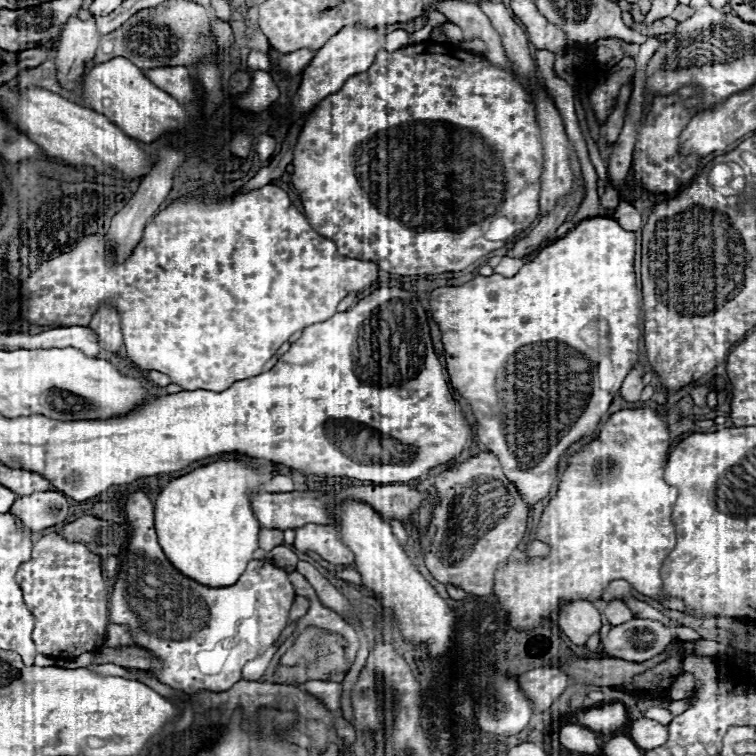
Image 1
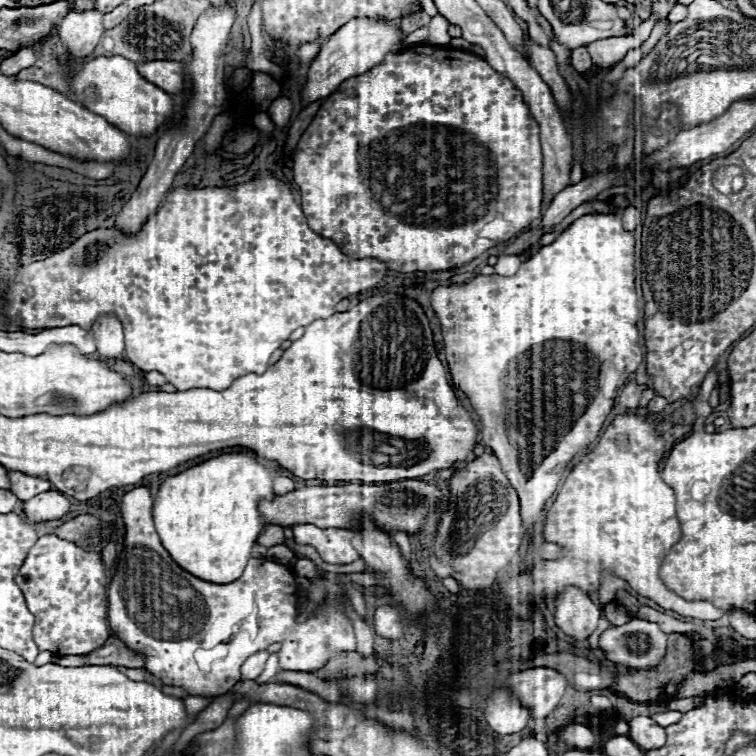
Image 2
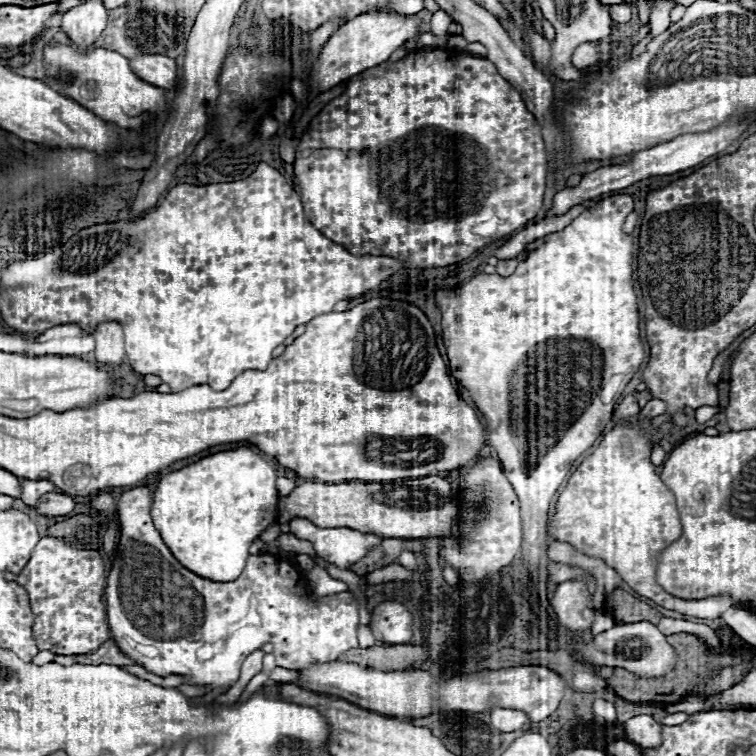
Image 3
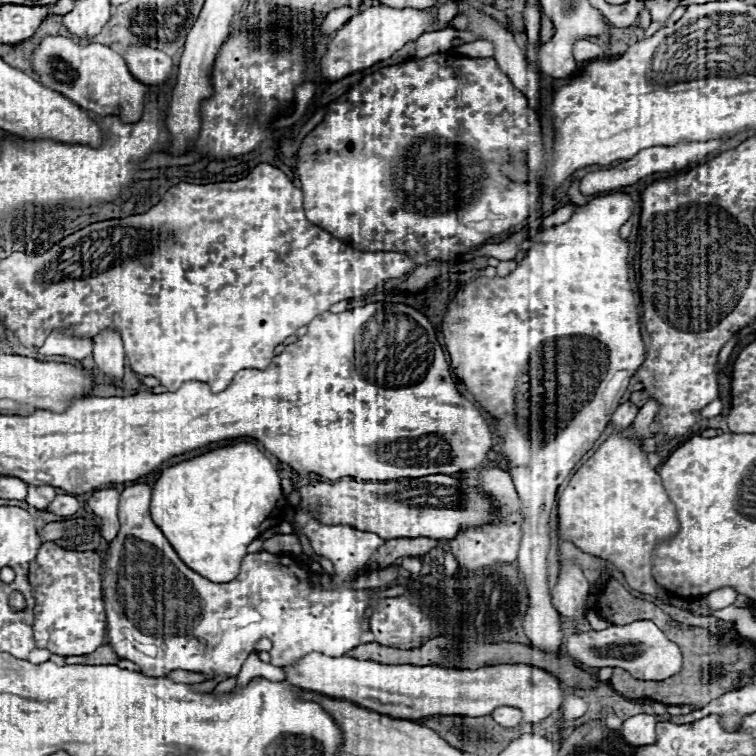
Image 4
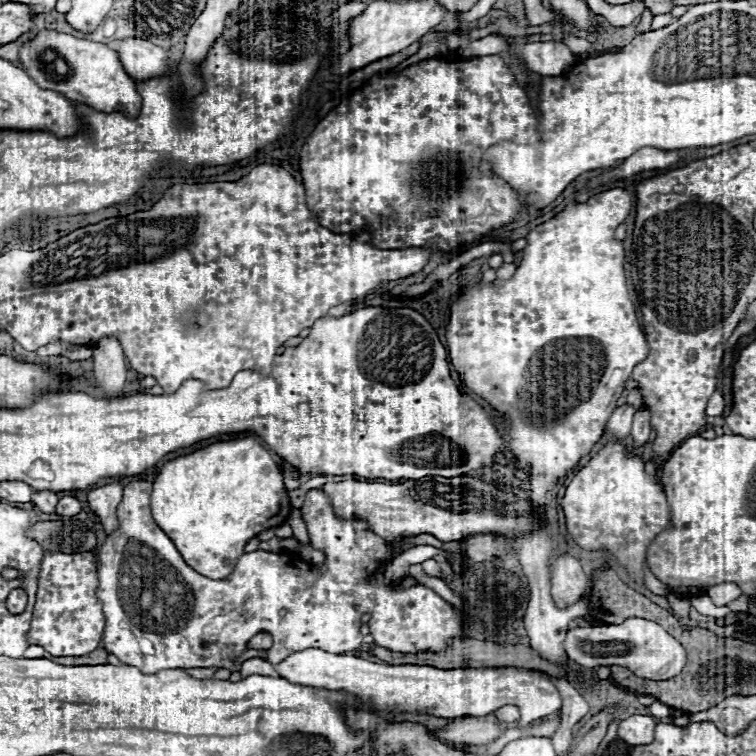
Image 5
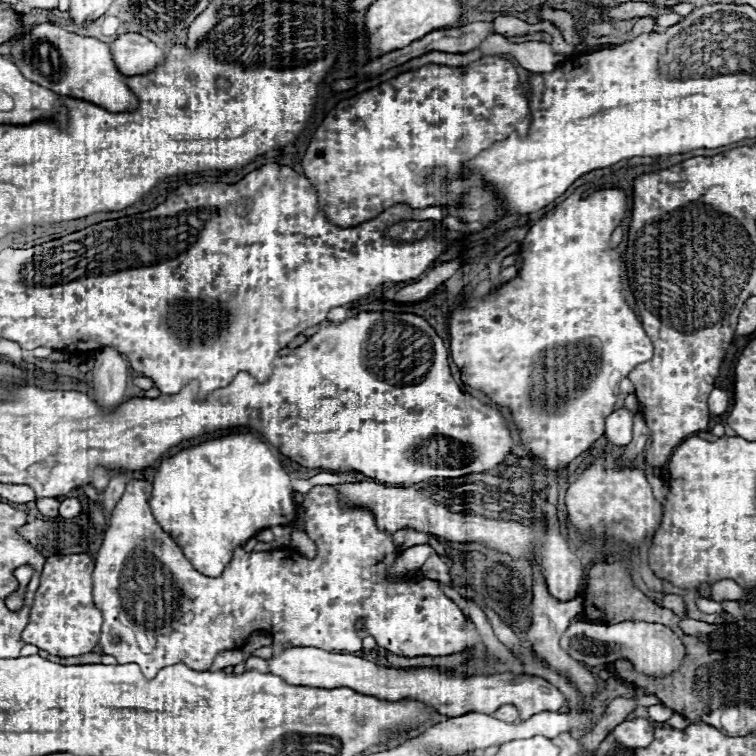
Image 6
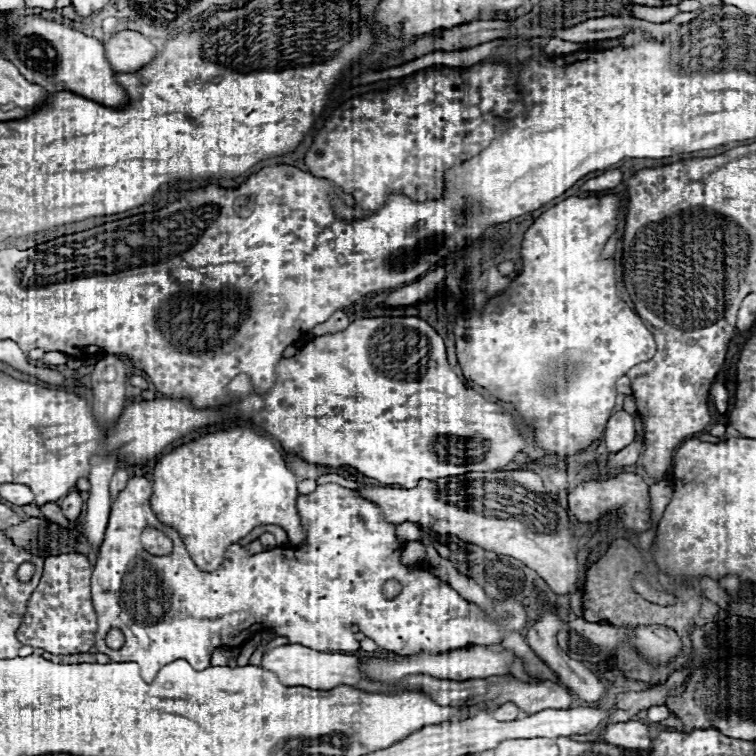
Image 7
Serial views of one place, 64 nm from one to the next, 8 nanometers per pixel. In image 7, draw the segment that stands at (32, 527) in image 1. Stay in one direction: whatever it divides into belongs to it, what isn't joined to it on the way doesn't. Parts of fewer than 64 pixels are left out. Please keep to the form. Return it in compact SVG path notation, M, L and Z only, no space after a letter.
M72 490L66 498L64 498L64 508L62 508L62 512L64 512L64 516L68 518L68 520L76 520L78 516L80 516L80 510L82 510L82 498L80 498L80 494L76 492L76 490Z

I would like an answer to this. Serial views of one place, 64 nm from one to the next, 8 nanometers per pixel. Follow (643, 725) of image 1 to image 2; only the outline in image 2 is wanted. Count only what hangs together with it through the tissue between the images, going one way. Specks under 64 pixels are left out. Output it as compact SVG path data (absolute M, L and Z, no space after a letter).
M638 716L628 722L630 732L628 736L642 746L642 750L656 750L658 746L666 744L666 732L662 726L658 726L652 718L648 716Z

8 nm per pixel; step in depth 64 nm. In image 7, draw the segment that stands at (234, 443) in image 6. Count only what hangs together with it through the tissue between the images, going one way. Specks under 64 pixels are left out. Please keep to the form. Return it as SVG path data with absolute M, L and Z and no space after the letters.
M240 424L206 434L162 456L154 466L150 506L160 522L178 530L194 564L214 572L226 550L256 526L282 526L292 546L304 544L306 534L296 512L296 482L274 442L260 436L250 424Z

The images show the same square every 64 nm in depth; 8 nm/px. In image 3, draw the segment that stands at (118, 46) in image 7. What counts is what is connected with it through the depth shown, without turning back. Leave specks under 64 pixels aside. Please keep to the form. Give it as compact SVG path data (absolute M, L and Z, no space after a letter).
M142 54L132 58L130 66L144 82L154 82L154 86L162 86L164 90L172 90L178 84L178 68L172 58L160 54Z

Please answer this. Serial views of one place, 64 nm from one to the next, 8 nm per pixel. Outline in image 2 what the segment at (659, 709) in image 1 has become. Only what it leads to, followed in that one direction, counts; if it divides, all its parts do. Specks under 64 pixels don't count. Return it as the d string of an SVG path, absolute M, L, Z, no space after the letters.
M666 710L666 712L654 712L654 714L650 714L650 718L656 720L660 726L666 728L666 726L678 722L682 718L682 714L680 712L674 712L674 710Z

